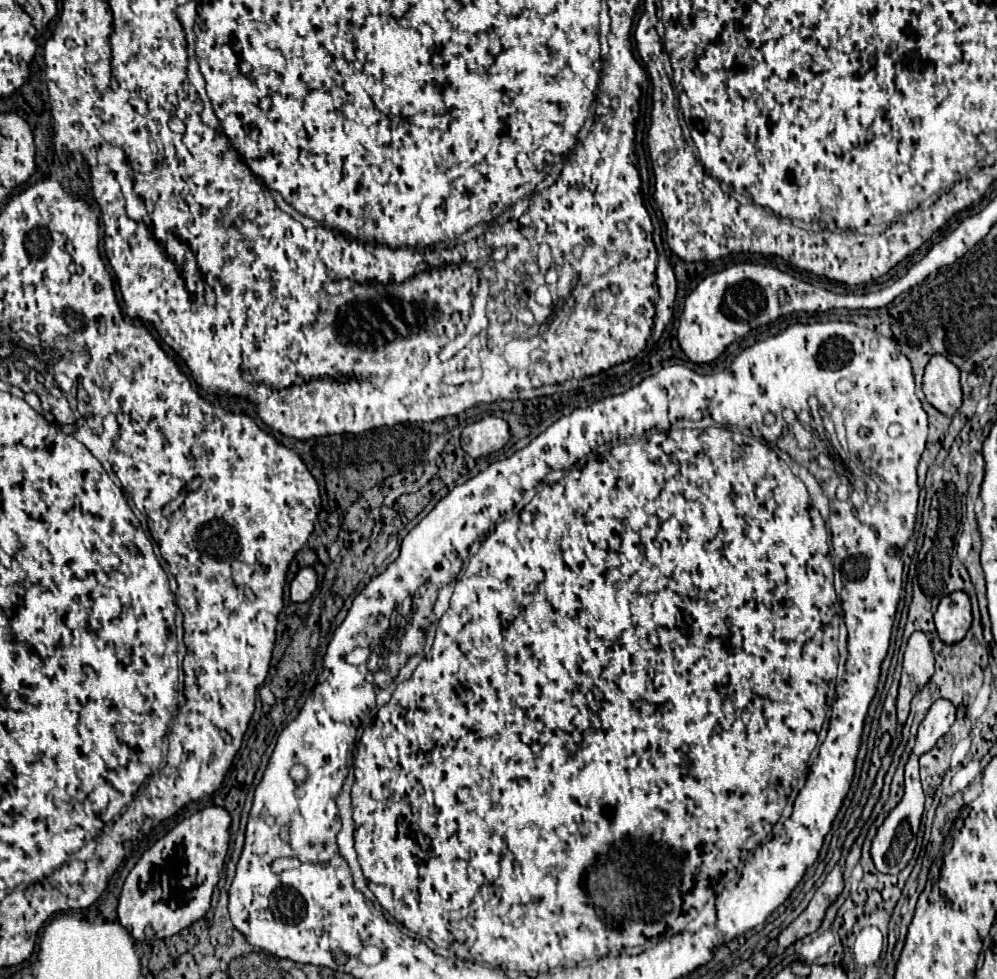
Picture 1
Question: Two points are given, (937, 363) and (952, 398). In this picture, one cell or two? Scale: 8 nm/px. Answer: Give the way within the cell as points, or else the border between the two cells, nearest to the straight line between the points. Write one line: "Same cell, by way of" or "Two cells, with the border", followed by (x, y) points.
Same cell, by way of (947, 379)

